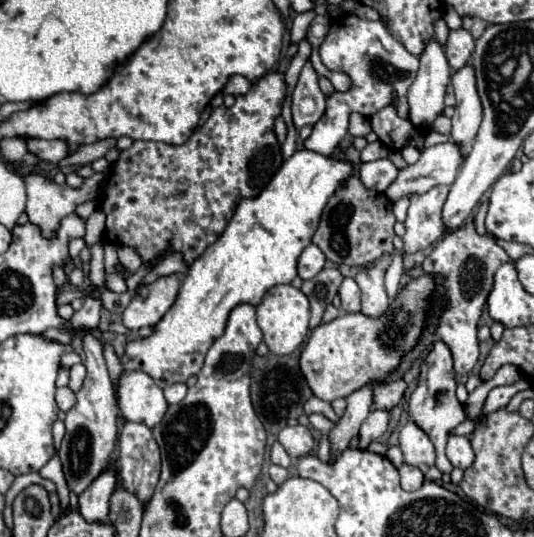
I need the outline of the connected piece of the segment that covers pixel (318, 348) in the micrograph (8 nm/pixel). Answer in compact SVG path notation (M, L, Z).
M424 275L408 283L380 319L370 319L362 313L346 313L312 329L312 335L300 353L300 371L312 393L318 399L334 401L338 397L348 397L370 381L384 381L388 373L398 367L402 355L418 341L432 289L432 277Z

